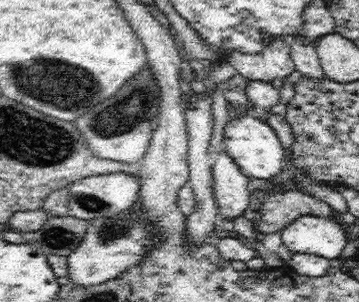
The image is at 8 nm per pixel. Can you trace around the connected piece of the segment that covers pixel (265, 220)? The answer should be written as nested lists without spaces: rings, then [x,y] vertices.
[[[299,188],[286,191],[271,191],[260,208],[261,217],[255,222],[255,230],[262,233],[281,232],[294,219],[302,215],[315,215],[326,219],[339,216],[333,208]]]

